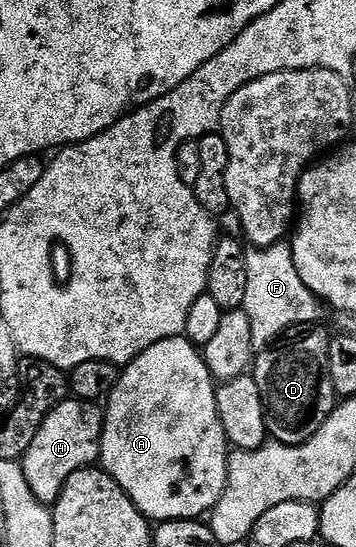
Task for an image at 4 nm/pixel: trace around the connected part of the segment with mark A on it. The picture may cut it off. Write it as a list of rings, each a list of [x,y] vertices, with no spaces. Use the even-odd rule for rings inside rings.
[[[184,335],[163,339],[147,351],[139,354],[134,361],[120,370],[117,385],[108,395],[107,404],[103,409],[103,424],[101,427],[101,452],[99,454],[100,468],[104,469],[109,476],[117,480],[117,485],[135,503],[137,510],[148,517],[150,522],[160,523],[163,521],[191,521],[206,516],[219,503],[219,499],[225,490],[227,475],[229,474],[229,454],[231,446],[225,439],[225,432],[221,426],[221,420],[217,414],[217,391],[215,378],[209,373],[202,350],[190,343]]]

